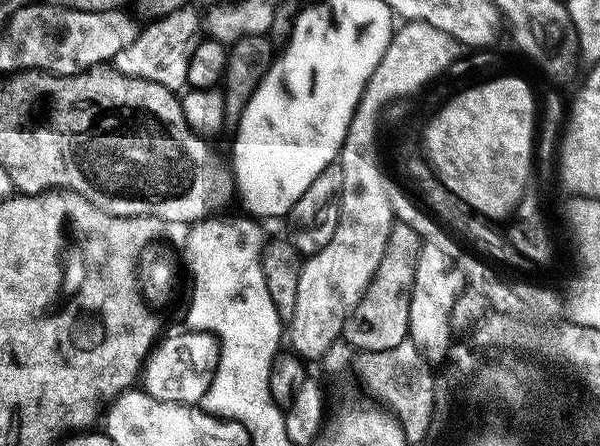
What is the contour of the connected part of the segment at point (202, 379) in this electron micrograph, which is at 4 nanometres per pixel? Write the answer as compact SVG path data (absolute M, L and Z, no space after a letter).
M183 331L164 339L154 348L143 368L143 390L164 403L198 404L210 387L220 350L209 332Z

